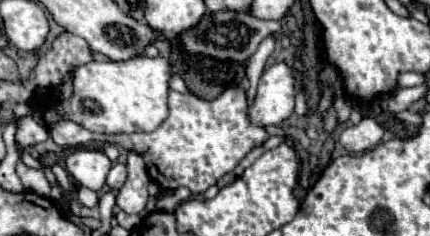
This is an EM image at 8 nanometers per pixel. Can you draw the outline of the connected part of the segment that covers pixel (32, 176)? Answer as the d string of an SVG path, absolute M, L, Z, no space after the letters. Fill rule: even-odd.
M19 159L16 172L18 176L22 176L22 184L28 192L40 192L42 188L48 186L48 180L46 180L46 174L42 170L32 170L30 166L26 166L22 160Z

